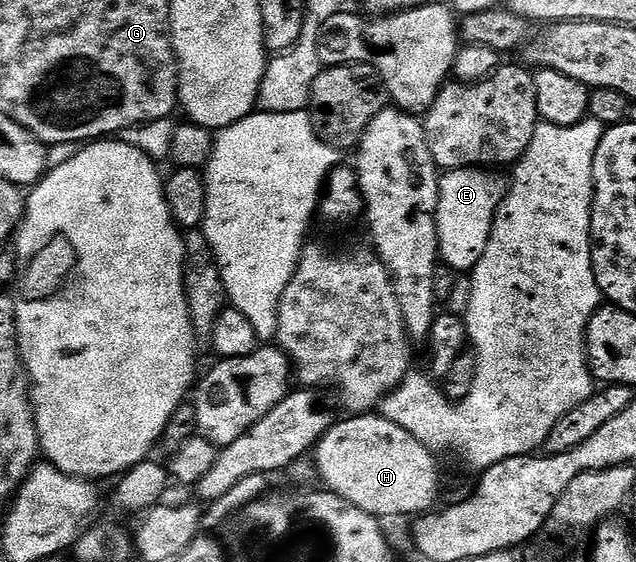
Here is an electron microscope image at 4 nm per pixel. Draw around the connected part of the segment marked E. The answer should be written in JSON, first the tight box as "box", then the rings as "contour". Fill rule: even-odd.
{"box":[435,167,508,274],"contour":[[[486,167],[452,168],[444,171],[439,178],[439,201],[435,211],[435,225],[439,235],[439,258],[446,267],[456,274],[470,273],[471,269],[481,262],[481,254],[485,254],[485,246],[489,246],[489,234],[495,221],[497,210],[507,193],[508,177],[498,176],[498,171]]]}

